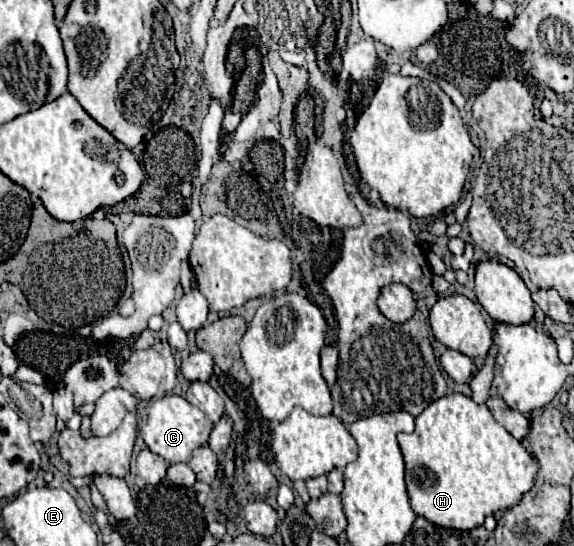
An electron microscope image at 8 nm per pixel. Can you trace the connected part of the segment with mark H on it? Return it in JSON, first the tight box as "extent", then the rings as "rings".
{"extent":[398,394,538,530],"rings":[[[446,394],[432,402],[416,416],[412,434],[398,434],[398,444],[406,462],[406,490],[412,510],[428,522],[452,530],[474,530],[484,524],[486,516],[512,508],[532,488],[538,468],[520,440],[508,434],[484,404],[480,406],[464,394]]]}

